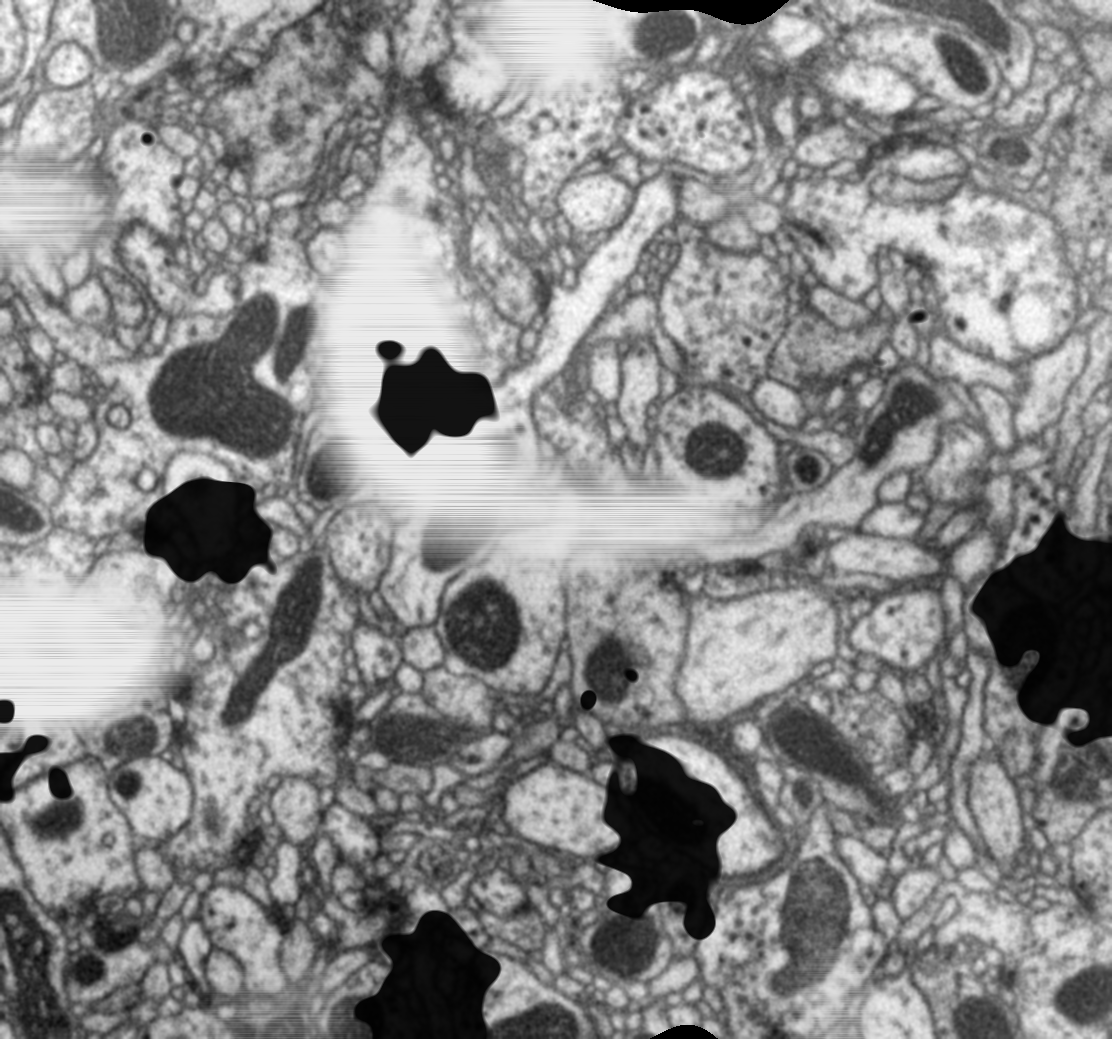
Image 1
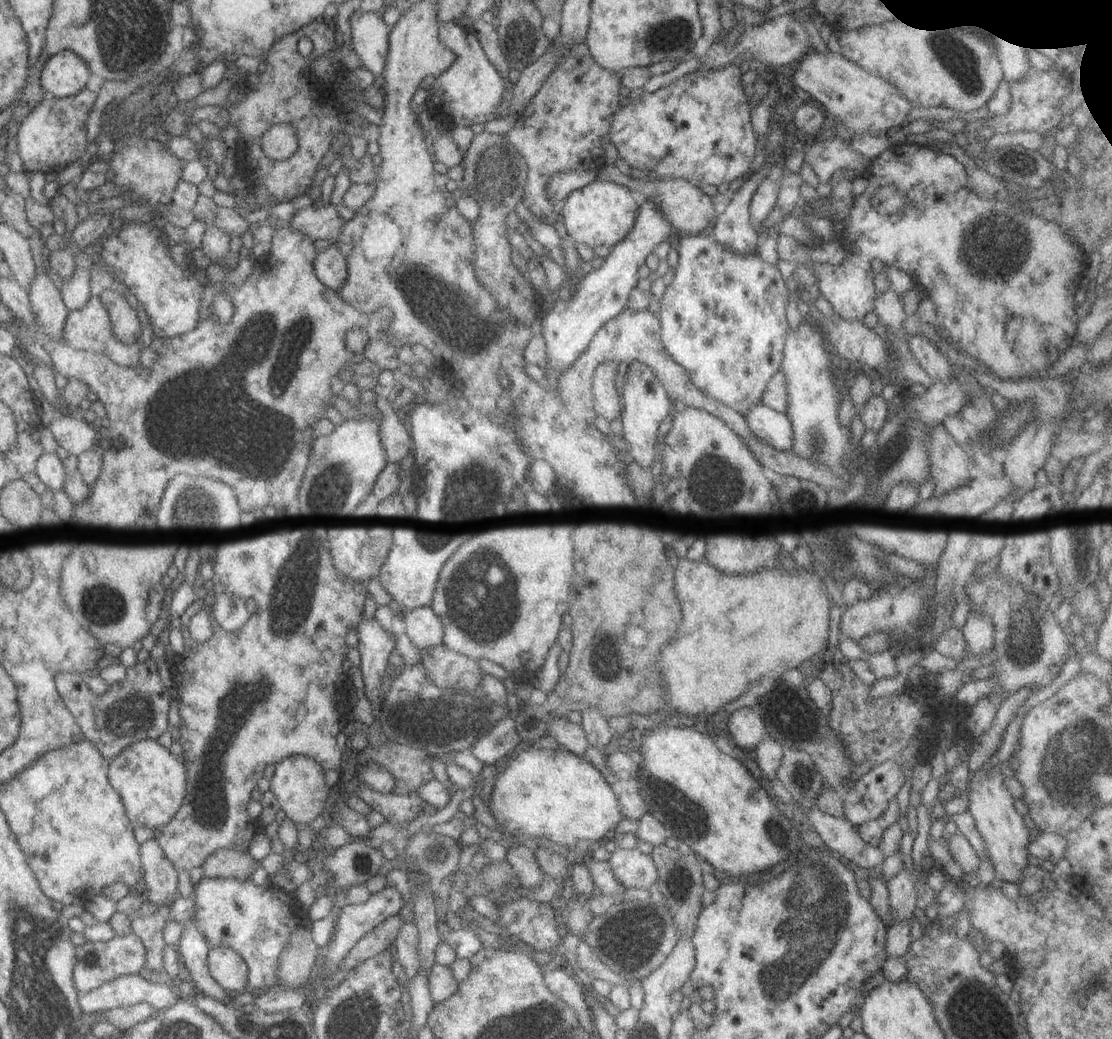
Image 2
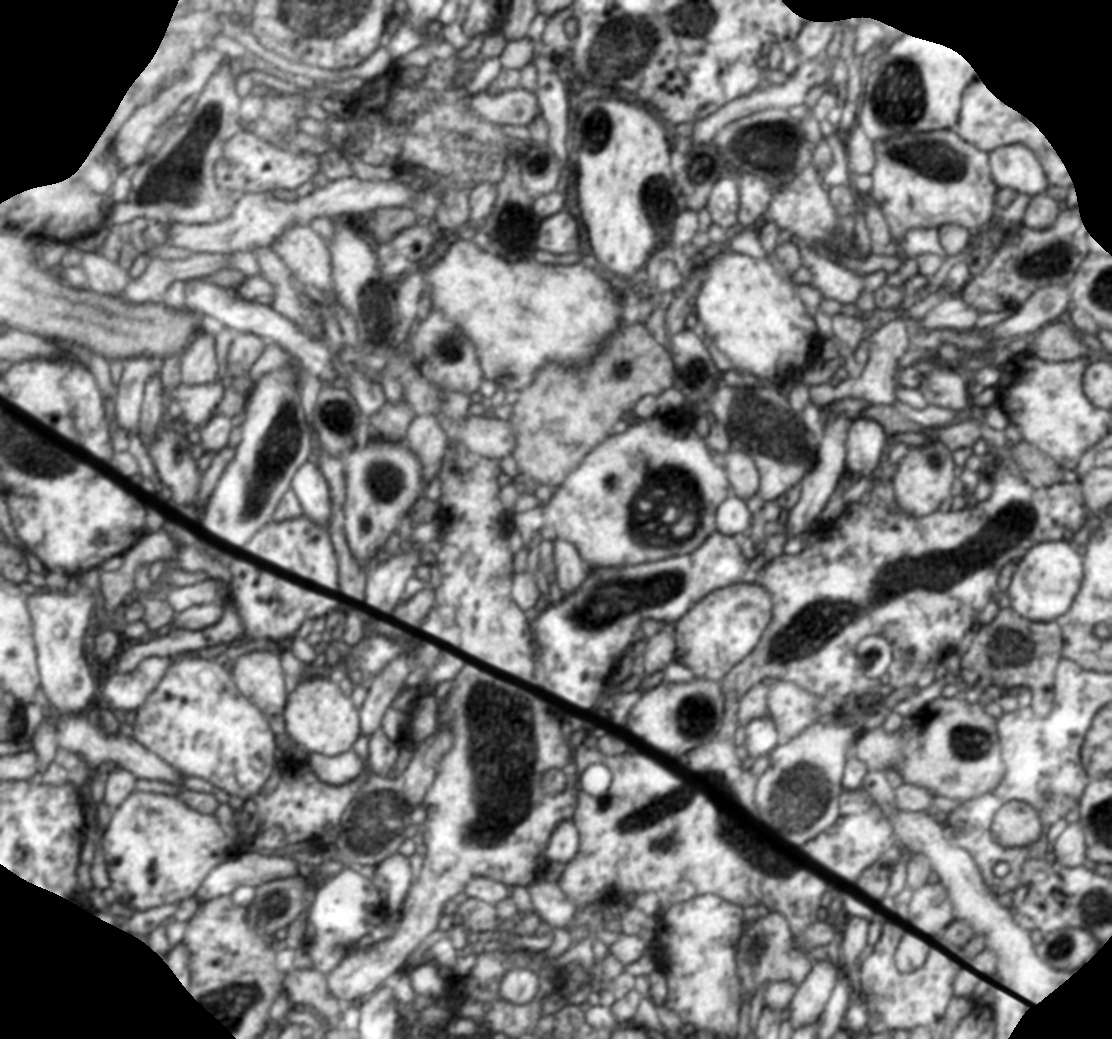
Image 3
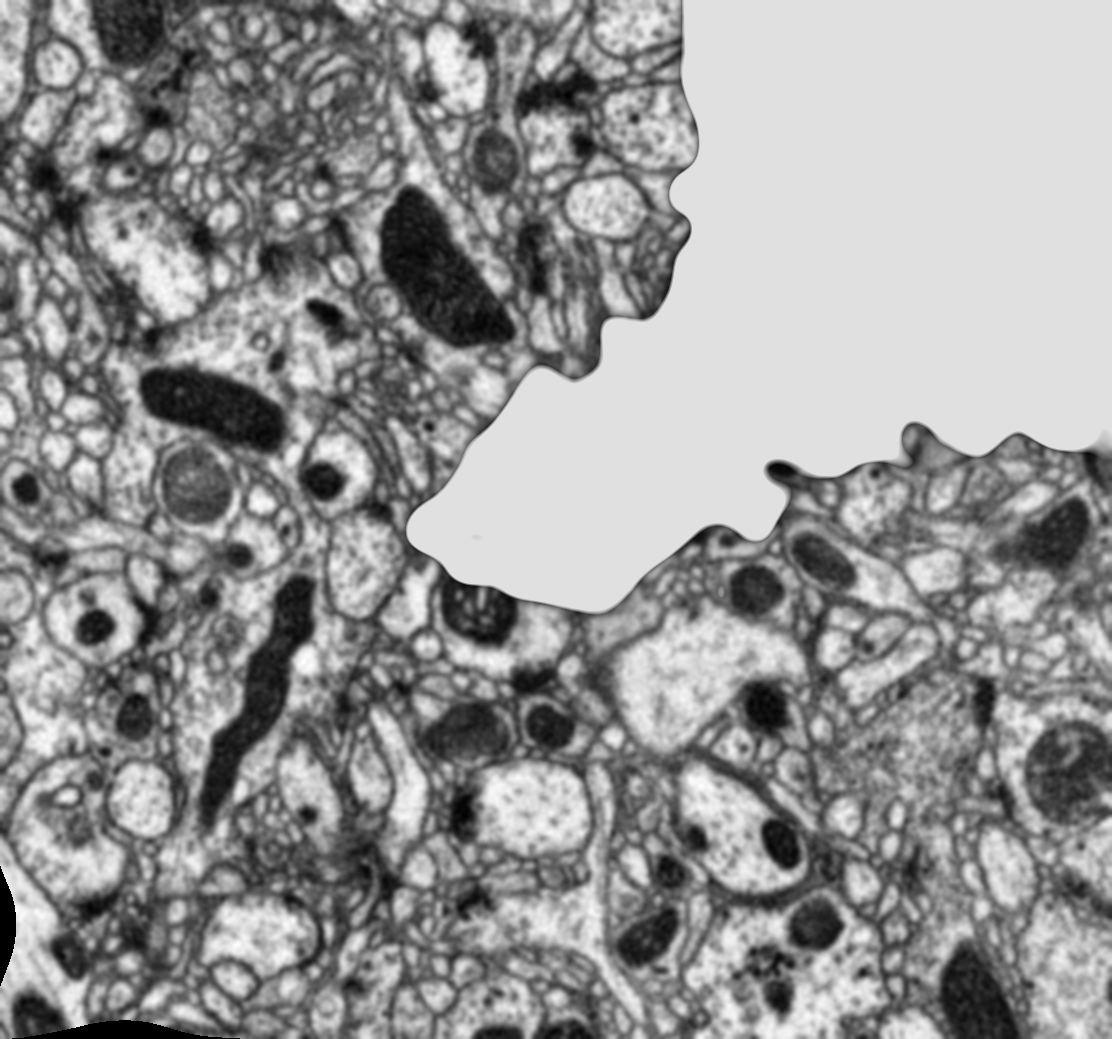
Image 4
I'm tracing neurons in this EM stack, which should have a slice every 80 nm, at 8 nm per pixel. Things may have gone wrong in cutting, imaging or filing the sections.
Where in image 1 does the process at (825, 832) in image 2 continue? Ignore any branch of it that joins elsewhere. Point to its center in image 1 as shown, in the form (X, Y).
(870, 868)

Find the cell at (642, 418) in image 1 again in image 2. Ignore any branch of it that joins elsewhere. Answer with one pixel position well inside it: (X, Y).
(645, 400)

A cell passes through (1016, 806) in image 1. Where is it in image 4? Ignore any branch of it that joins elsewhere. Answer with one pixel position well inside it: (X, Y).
(1010, 874)

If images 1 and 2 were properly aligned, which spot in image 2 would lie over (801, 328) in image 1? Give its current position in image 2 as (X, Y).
(801, 351)

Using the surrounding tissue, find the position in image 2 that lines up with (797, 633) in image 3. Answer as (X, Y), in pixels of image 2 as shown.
(302, 579)

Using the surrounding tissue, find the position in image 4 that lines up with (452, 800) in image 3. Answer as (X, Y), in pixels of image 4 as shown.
(450, 226)

